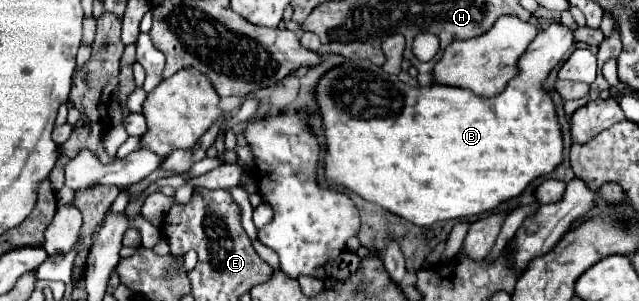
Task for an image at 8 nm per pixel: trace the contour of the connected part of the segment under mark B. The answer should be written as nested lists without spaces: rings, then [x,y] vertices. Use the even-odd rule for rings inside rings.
[[[549,24],[547,30],[539,32],[537,38],[529,44],[527,52],[521,56],[519,60],[519,72],[513,80],[509,80],[507,88],[493,98],[479,98],[475,96],[471,90],[463,90],[463,88],[451,88],[451,86],[415,86],[409,88],[407,84],[403,84],[397,76],[385,74],[381,68],[373,66],[369,60],[361,60],[361,62],[345,62],[343,66],[337,66],[333,70],[329,70],[319,86],[317,86],[317,100],[321,106],[321,114],[323,114],[323,122],[325,122],[325,138],[327,138],[327,154],[325,154],[325,172],[329,182],[333,184],[341,184],[353,192],[357,192],[361,198],[375,202],[379,206],[383,206],[385,210],[417,224],[417,226],[431,226],[435,222],[441,220],[453,220],[453,218],[467,218],[467,216],[477,216],[483,212],[491,212],[493,208],[497,208],[501,202],[507,202],[511,198],[517,198],[519,194],[523,194],[523,190],[539,176],[551,174],[561,162],[563,162],[563,134],[561,134],[561,124],[557,120],[557,112],[555,112],[555,104],[551,94],[545,88],[545,80],[549,76],[549,72],[557,66],[557,62],[561,62],[561,58],[565,56],[565,52],[573,46],[573,32],[563,26],[563,24]]]

